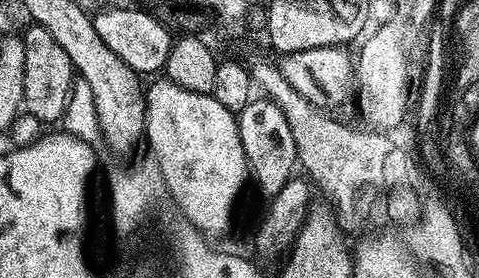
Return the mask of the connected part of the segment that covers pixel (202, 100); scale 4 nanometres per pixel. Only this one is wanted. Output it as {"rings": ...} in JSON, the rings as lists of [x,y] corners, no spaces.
{"rings":[[[160,80],[145,90],[147,99],[146,145],[151,145],[153,161],[160,165],[168,190],[195,223],[219,230],[227,221],[227,210],[243,182],[247,157],[236,115],[217,104],[211,94],[189,92],[177,84]]]}

